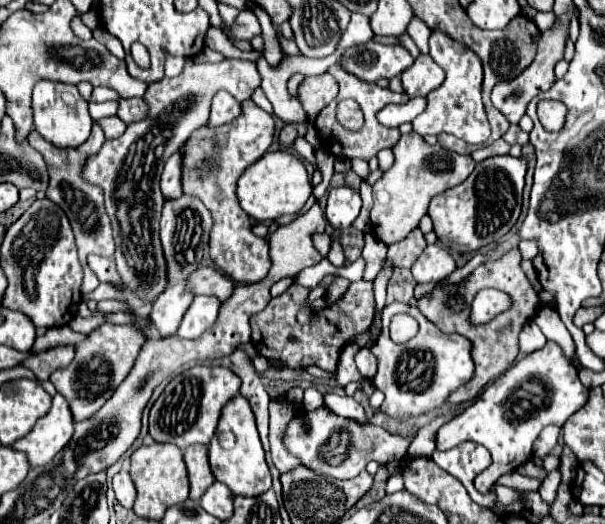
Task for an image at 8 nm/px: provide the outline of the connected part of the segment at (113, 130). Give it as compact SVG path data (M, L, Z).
M103 117L97 123L103 127L107 139L109 137L121 137L125 133L125 127L127 127L119 117Z

